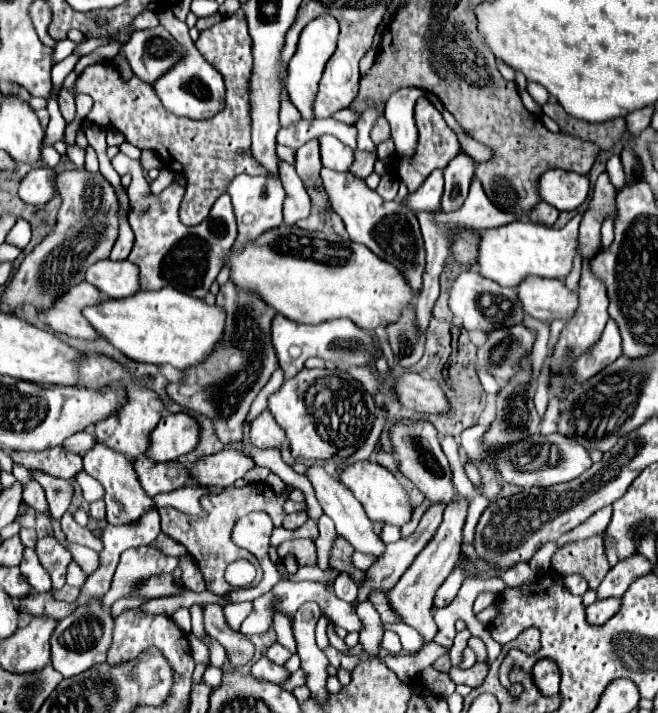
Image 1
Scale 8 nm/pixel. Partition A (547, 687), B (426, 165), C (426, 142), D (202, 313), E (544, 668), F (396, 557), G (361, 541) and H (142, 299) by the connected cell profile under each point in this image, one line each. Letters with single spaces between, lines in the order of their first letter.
A E
B C
D H
F
G

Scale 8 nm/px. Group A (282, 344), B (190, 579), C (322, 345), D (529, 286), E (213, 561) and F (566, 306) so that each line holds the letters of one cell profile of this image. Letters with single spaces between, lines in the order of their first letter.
A C
B
D F
E

